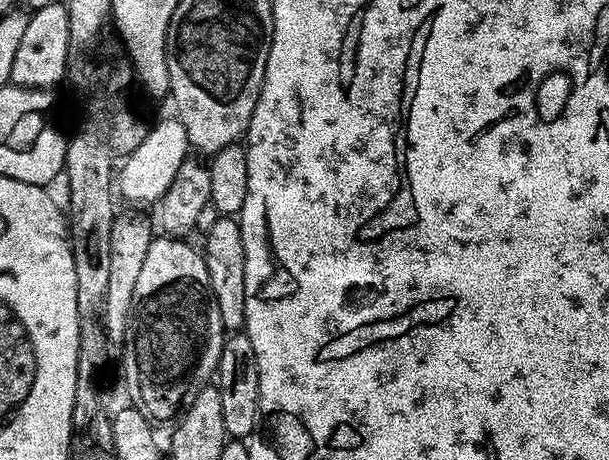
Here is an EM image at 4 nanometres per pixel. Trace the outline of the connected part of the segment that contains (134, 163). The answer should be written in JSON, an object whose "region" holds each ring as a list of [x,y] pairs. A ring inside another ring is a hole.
{"region":[[[169,115],[154,126],[151,125],[143,143],[124,158],[122,169],[120,166],[117,175],[120,194],[122,191],[125,198],[137,203],[158,202],[171,185],[171,180],[178,174],[179,167],[188,158],[187,151],[190,152],[190,149],[186,128],[176,116]]]}

